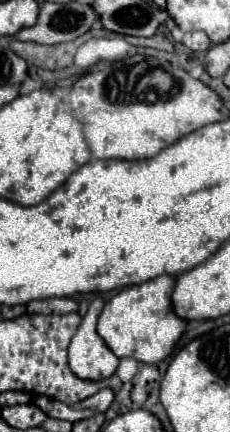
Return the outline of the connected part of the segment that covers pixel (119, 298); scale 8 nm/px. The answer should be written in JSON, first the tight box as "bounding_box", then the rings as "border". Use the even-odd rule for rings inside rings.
{"bounding_box":[96,275,186,363],"border":[[[160,275],[140,285],[122,289],[104,305],[96,331],[116,357],[132,357],[140,363],[158,363],[172,353],[186,327],[186,321],[176,317],[170,307],[172,289],[174,279],[170,275]]]}

